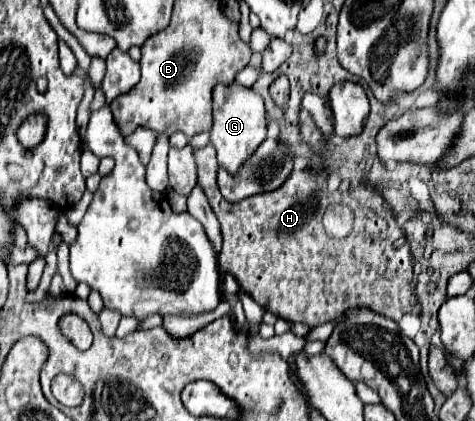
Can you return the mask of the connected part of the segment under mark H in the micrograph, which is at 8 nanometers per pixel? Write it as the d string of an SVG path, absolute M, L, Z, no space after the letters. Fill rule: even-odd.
M211 145L203 149L195 149L194 157L197 165L197 183L203 187L213 213L221 223L223 233L223 249L219 255L221 271L231 273L239 287L249 293L255 303L259 303L265 311L289 321L289 323L305 323L309 327L329 323L343 315L353 307L367 307L383 317L393 321L401 321L405 313L421 315L421 305L411 289L411 253L409 243L405 239L403 229L395 221L395 213L391 205L381 197L381 193L371 185L357 185L349 191L335 191L333 195L327 191L327 181L319 181L315 171L293 171L291 177L281 185L281 189L255 195L243 199L239 203L229 203L221 197L217 187L217 159L215 149ZM331 201L351 203L355 213L355 227L345 239L333 239L325 233L321 225L321 217Z

